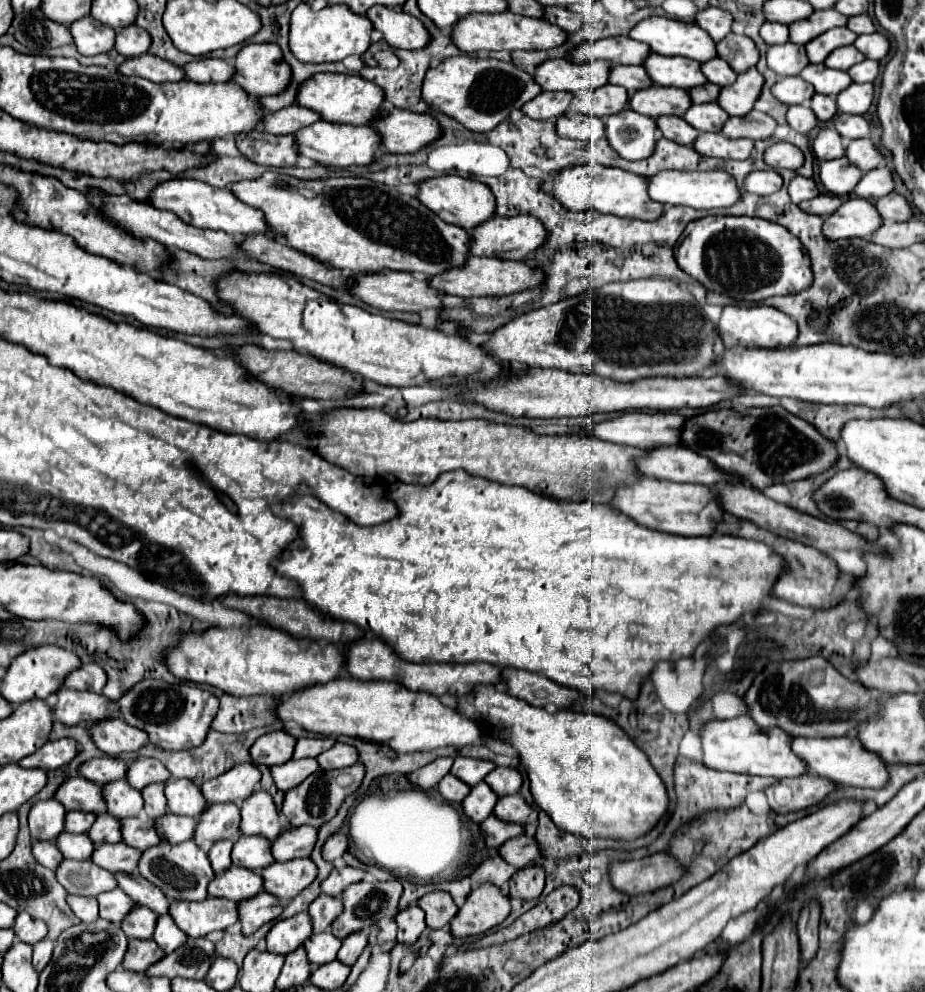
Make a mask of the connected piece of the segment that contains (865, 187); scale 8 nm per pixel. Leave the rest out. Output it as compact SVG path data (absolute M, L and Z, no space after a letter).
M880 166L876 170L870 170L862 176L858 186L854 188L854 194L866 200L878 200L894 190L894 178L892 170L888 166Z

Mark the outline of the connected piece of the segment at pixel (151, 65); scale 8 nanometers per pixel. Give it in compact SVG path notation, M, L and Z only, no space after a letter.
M152 54L130 58L118 70L124 76L138 76L138 78L146 78L146 80L156 82L156 84L186 80L186 74L180 66L176 66L172 62L166 62L166 60L162 60L158 56L152 56Z

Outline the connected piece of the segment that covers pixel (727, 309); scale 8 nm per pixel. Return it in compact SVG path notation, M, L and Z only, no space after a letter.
M724 306L718 320L718 330L726 346L762 346L762 348L788 348L798 338L798 324L784 312L770 306Z

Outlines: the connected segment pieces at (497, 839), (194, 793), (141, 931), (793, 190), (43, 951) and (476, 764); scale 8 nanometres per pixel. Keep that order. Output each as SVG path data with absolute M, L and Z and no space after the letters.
M492 814L490 818L486 818L486 820L482 822L482 832L484 832L486 846L490 846L490 848L500 848L506 840L516 838L516 836L522 836L522 834L524 834L524 826L504 822L504 820L500 820L500 818L496 818L496 816Z
M170 780L166 790L168 810L178 816L200 816L206 808L206 798L190 780Z
M136 906L122 922L122 930L124 934L132 940L132 938L138 938L138 940L148 940L152 938L154 934L154 926L156 926L156 920L158 916L146 908L146 906Z
M796 176L790 186L788 186L788 192L790 192L790 198L792 202L804 202L804 200L810 200L810 198L816 198L820 194L818 186L814 180L810 178L804 178L804 176Z
M44 938L42 942L34 944L34 968L40 972L42 968L46 968L46 964L52 958L52 950L54 950L54 942L50 938Z
M456 756L456 758L454 758L454 766L452 766L452 774L454 774L456 778L460 778L462 782L466 782L468 786L476 786L476 784L482 782L494 768L496 768L496 764L494 764L494 762L488 762L488 760L476 760L476 758Z

